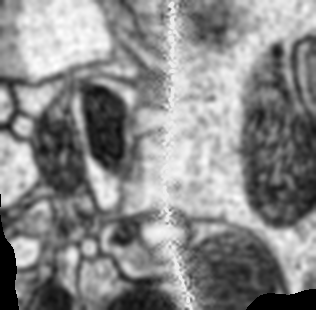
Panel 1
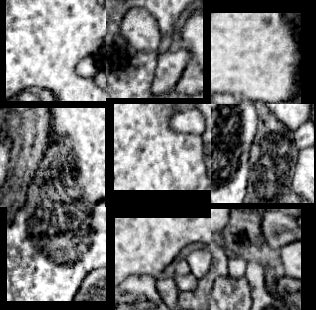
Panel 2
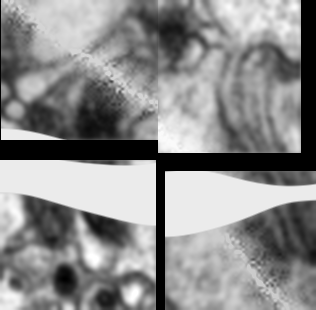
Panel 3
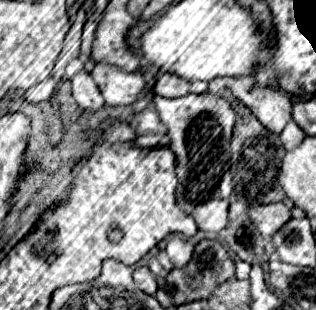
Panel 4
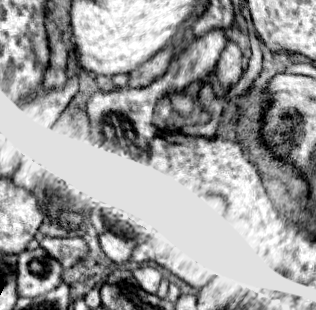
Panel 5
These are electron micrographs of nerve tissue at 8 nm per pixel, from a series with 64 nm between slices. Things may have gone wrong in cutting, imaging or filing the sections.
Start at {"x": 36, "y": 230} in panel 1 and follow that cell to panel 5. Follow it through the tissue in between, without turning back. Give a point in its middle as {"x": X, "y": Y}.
{"x": 69, "y": 250}

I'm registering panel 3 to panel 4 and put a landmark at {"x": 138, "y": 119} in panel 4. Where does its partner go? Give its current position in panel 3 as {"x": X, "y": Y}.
{"x": 153, "y": 75}

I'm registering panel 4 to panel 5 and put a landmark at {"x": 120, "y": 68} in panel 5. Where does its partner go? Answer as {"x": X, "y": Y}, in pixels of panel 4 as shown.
{"x": 188, "y": 75}

